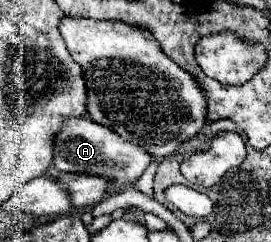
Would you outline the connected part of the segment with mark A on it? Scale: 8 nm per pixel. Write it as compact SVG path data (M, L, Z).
M87 116L67 118L61 132L57 132L55 140L53 140L53 168L55 170L109 176L113 180L113 184L117 184L117 186L127 186L127 184L135 182L143 174L143 170L149 166L151 160L153 160L153 156L147 154L143 148L123 140L113 130L93 122Z

